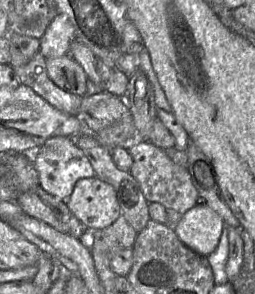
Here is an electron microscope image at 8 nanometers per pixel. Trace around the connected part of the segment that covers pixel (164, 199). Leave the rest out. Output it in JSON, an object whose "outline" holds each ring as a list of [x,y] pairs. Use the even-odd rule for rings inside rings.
{"outline":[[[135,140],[128,147],[133,159],[129,170],[138,182],[146,200],[162,204],[168,215],[168,225],[174,230],[182,216],[191,208],[202,202],[195,188],[188,168],[175,164],[162,149],[149,140]]]}

